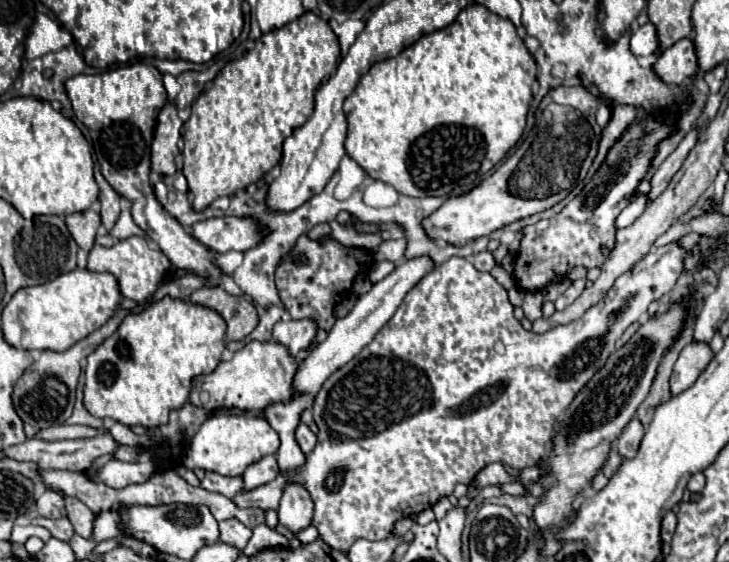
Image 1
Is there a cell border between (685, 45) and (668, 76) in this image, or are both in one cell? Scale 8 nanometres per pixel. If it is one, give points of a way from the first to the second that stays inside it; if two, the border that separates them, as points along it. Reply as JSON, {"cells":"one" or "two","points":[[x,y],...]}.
{"cells":"one","points":[[669,58]]}

